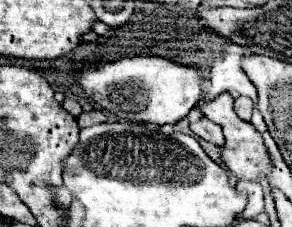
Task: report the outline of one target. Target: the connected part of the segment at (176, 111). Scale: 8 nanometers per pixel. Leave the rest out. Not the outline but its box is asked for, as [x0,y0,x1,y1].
[78,57,202,127]

